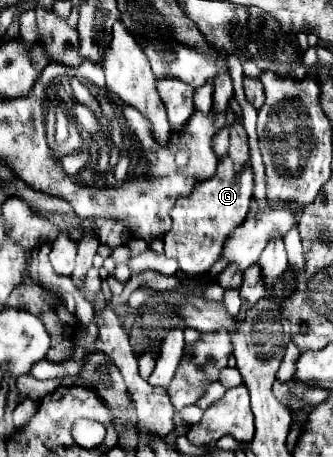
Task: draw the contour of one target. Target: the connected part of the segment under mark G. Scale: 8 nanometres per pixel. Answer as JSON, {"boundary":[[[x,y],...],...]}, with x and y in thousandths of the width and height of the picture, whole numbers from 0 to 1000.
{"boundary":[[[670,341],[652,359],[652,385],[640,385],[640,394],[616,394],[616,403],[586,403],[568,429],[532,433],[526,455],[514,460],[520,495],[489,516],[495,560],[532,569],[538,591],[562,604],[616,600],[658,569],[676,516],[688,516],[706,495],[736,486],[754,451],[754,425],[760,372],[742,368],[724,381],[706,381],[694,350]]]}

